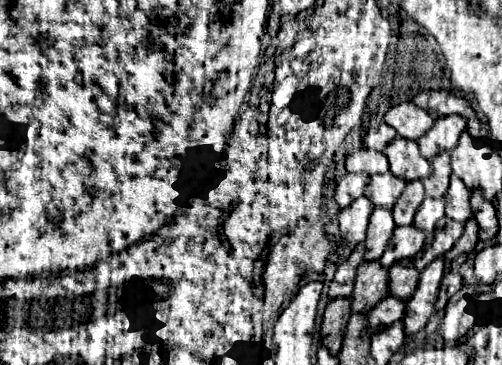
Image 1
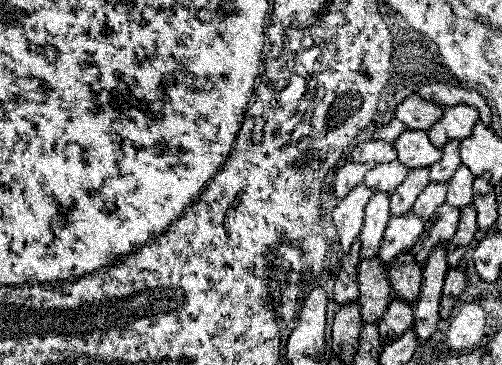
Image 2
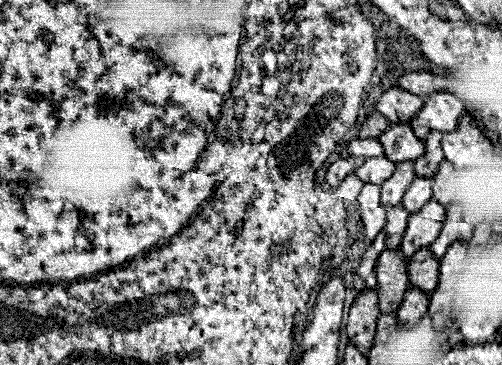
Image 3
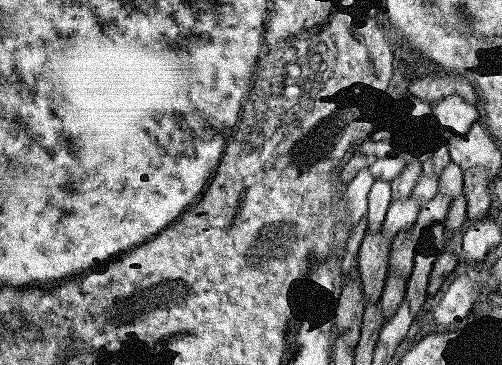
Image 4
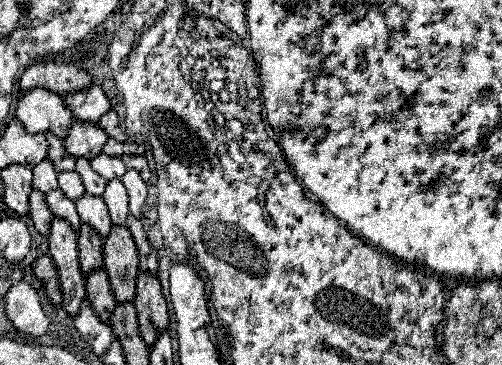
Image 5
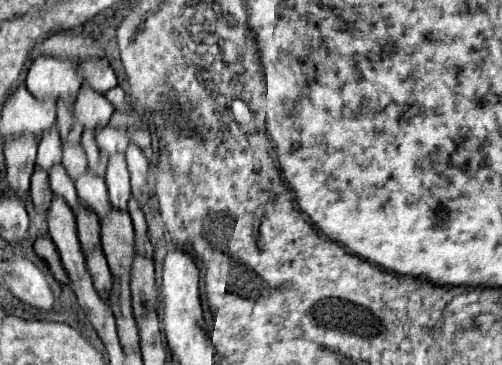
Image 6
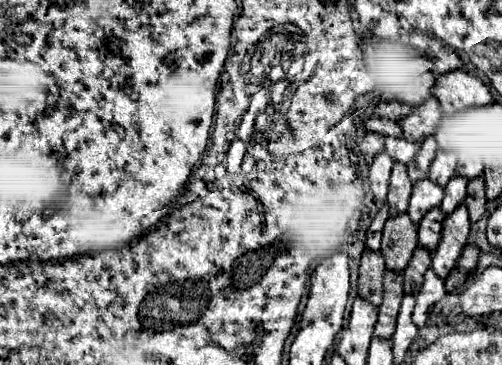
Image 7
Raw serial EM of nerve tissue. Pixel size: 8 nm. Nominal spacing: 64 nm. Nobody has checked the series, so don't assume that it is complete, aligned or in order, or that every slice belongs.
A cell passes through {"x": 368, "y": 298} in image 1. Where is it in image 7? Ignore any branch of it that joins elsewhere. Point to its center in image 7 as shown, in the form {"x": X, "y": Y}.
{"x": 399, "y": 237}

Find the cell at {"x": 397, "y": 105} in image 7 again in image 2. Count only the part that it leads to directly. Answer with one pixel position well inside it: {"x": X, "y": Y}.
{"x": 390, "y": 133}

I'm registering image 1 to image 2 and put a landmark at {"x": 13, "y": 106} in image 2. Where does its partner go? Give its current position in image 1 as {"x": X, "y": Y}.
{"x": 16, "y": 110}

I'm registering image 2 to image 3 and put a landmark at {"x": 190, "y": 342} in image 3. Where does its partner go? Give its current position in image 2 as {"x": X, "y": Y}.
{"x": 182, "y": 346}

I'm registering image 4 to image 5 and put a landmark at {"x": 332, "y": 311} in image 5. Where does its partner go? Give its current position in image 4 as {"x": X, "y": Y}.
{"x": 177, "y": 300}

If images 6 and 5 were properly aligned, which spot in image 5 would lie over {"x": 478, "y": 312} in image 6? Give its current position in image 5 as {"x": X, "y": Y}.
{"x": 479, "y": 313}

